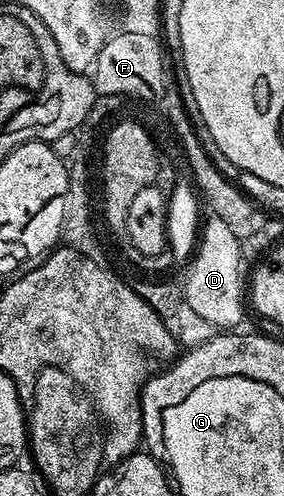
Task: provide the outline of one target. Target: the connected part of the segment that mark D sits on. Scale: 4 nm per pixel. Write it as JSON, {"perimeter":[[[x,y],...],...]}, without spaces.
{"perimeter":[[[205,220],[200,227],[195,253],[187,266],[189,275],[183,278],[184,305],[192,308],[198,316],[203,316],[203,320],[211,320],[215,328],[240,327],[237,325],[245,318],[245,306],[247,310],[247,290],[243,282],[241,286],[241,266],[241,240],[223,220]]]}

